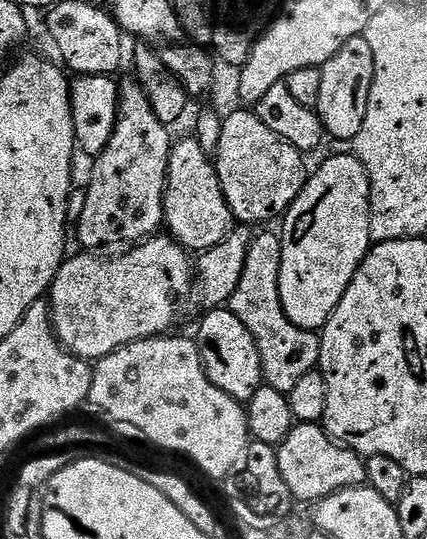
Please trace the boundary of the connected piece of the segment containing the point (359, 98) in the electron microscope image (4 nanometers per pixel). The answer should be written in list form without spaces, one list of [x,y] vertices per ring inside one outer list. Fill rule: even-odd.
[[[364,36],[347,40],[331,60],[327,60],[320,67],[323,81],[319,87],[319,100],[315,107],[317,115],[321,118],[321,124],[325,128],[326,135],[332,138],[345,138],[351,140],[359,136],[359,128],[363,128],[363,116],[367,116],[367,96],[371,96],[371,80],[375,76],[375,56],[371,56],[371,47],[368,46]]]

